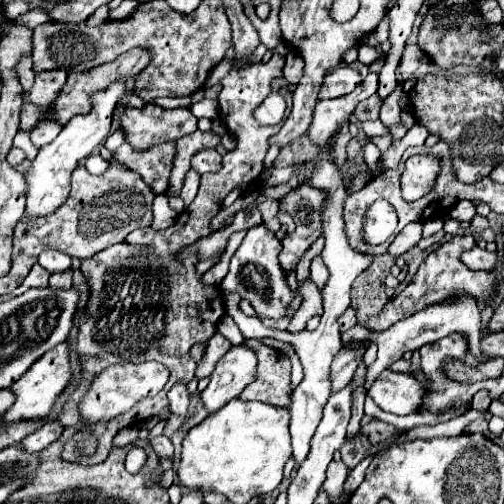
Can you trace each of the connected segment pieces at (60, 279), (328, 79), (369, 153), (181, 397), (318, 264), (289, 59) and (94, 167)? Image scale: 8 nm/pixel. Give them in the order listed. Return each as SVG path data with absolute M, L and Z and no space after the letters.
M71 271L51 275L51 279L49 279L49 287L55 289L55 291L57 291L57 289L69 289L69 287L71 287Z
M339 65L335 71L325 75L319 97L321 99L337 99L337 97L349 95L359 83L361 83L361 75L357 69L351 69L347 65L345 67Z
M369 141L365 147L363 147L363 157L365 157L365 161L367 161L367 165L371 167L371 169L375 169L375 165L377 165L377 159L379 159L379 149Z
M177 383L171 391L169 391L169 409L173 415L187 415L187 407L189 407L189 395L187 395L187 387Z
M317 257L311 263L311 281L315 281L319 291L323 291L323 283L327 281L327 267L325 267L322 257Z
M291 51L291 53L285 57L283 75L285 75L287 83L291 83L291 85L297 85L299 79L303 77L303 59L297 55L297 51Z
M91 155L91 157L85 161L85 167L87 167L87 171L89 171L91 175L101 175L107 165L109 165L109 163L107 163L103 157L99 157L99 155Z

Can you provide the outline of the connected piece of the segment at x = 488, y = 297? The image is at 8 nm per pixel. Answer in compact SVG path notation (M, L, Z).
M461 235L461 237L453 237L451 241L439 245L435 251L431 251L425 261L419 265L417 273L413 275L411 283L399 293L395 295L395 299L389 299L389 303L381 309L381 313L377 317L371 317L367 323L363 323L369 331L383 331L387 327L391 327L393 323L405 319L407 315L413 315L415 311L421 311L423 307L435 305L435 303L443 303L447 299L451 299L451 295L465 295L469 293L473 299L483 301L483 303L491 303L493 301L493 289L495 289L495 277L487 271L469 271L461 261L459 255L463 249L469 249L475 245L475 239L471 235Z

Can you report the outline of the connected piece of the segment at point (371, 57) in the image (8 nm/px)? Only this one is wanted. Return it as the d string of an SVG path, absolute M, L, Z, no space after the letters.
M361 45L361 47L359 47L359 57L357 57L359 63L371 65L377 57L379 57L379 53L377 53L375 49L371 49L371 47L367 47L367 45Z

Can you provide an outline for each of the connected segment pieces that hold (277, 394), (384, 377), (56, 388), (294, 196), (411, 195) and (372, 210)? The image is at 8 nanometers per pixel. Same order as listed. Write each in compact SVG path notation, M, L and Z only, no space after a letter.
M251 339L247 343L251 349L255 349L259 365L257 379L243 389L239 399L255 399L273 407L289 407L291 397L287 395L287 389L291 381L291 359L273 347L265 347L257 339Z
M385 369L371 385L369 395L383 411L409 415L417 413L419 407L423 407L425 387L409 373L391 373Z
M61 343L55 349L47 351L39 363L33 363L27 373L21 375L19 381L15 381L9 389L15 391L15 403L3 413L1 421L5 423L15 423L15 421L29 421L29 419L39 419L51 413L53 405L57 403L59 395L71 381L71 369L69 369L69 357L67 357L67 345Z
M307 185L291 191L289 195L285 195L285 197L281 199L281 205L285 207L285 211L287 211L287 213L293 217L293 221L295 221L295 231L289 233L289 235L285 235L285 237L281 239L283 251L279 253L279 265L285 269L285 275L291 275L291 273L295 271L295 267L297 267L297 263L301 261L301 257L305 255L305 251L307 251L307 249L317 241L317 237L321 235L321 219L319 219L319 215L321 215L321 211L323 211L323 199L327 199L327 197L323 195L323 191L315 191L315 187L307 187Z
M413 155L405 163L401 175L401 195L407 203L425 197L433 187L441 171L441 159L437 155Z
M379 199L365 213L363 241L369 243L369 245L385 243L391 237L391 233L395 231L395 227L397 227L395 209L387 201Z

